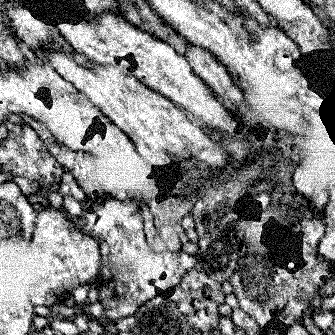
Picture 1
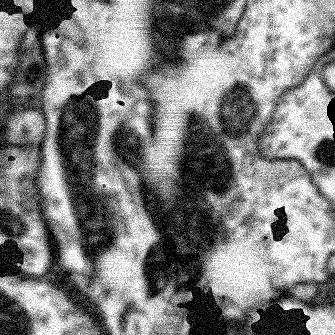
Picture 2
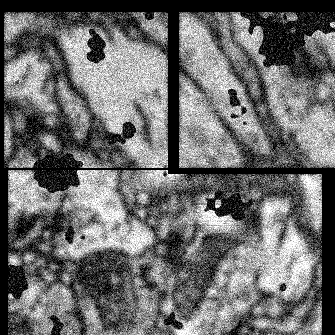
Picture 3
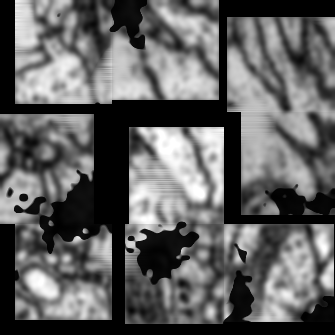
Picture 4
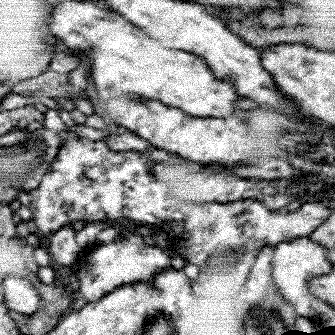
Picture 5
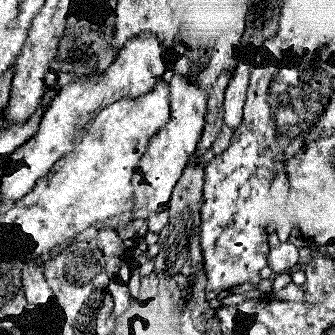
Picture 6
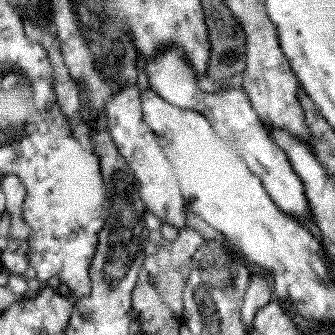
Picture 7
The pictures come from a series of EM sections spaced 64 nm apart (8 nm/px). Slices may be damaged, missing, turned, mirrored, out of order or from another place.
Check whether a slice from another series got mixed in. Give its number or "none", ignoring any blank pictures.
2

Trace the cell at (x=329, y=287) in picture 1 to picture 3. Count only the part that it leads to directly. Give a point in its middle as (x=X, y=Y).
(x=270, y=306)

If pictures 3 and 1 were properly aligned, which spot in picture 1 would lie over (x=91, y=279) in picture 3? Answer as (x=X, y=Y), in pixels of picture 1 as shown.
(x=147, y=327)

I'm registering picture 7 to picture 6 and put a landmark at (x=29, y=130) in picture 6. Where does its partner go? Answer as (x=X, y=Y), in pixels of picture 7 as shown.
(x=271, y=127)

